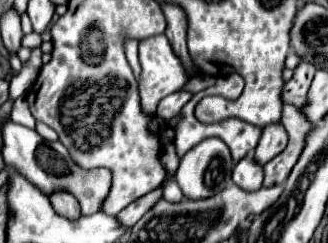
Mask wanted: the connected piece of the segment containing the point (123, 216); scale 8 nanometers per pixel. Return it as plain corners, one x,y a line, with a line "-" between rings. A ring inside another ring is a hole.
164,185
156,187
154,191
150,191
148,195
142,195
140,199
136,199
134,203
130,203
124,211
120,211
116,217
120,219
120,223
126,223
126,227
132,227
136,225
164,195

